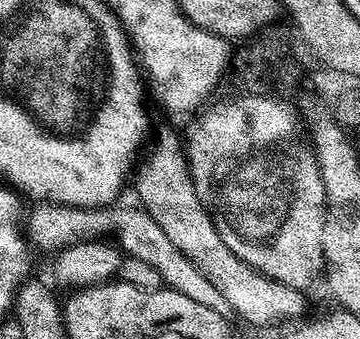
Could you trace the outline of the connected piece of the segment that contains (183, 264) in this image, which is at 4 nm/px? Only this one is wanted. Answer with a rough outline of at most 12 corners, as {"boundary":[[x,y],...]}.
{"boundary":[[43,204],[36,240],[50,252],[119,230],[130,255],[170,289],[228,313],[225,296],[146,210]]}

